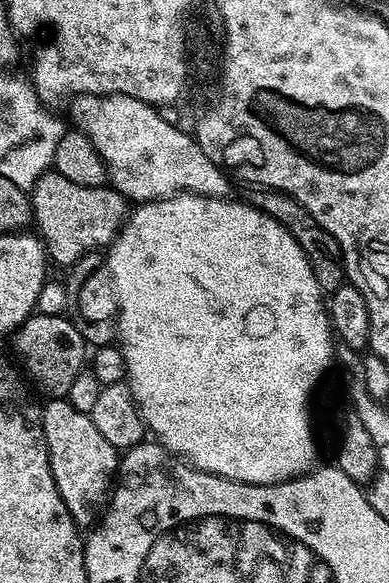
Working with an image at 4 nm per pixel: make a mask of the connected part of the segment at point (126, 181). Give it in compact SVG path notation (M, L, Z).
M77 96L70 101L71 120L76 129L90 138L106 164L110 187L117 189L128 201L140 204L159 200L180 192L192 192L203 197L226 199L232 192L232 181L220 165L213 162L195 140L194 135L182 132L170 124L154 104L147 104L132 96Z

